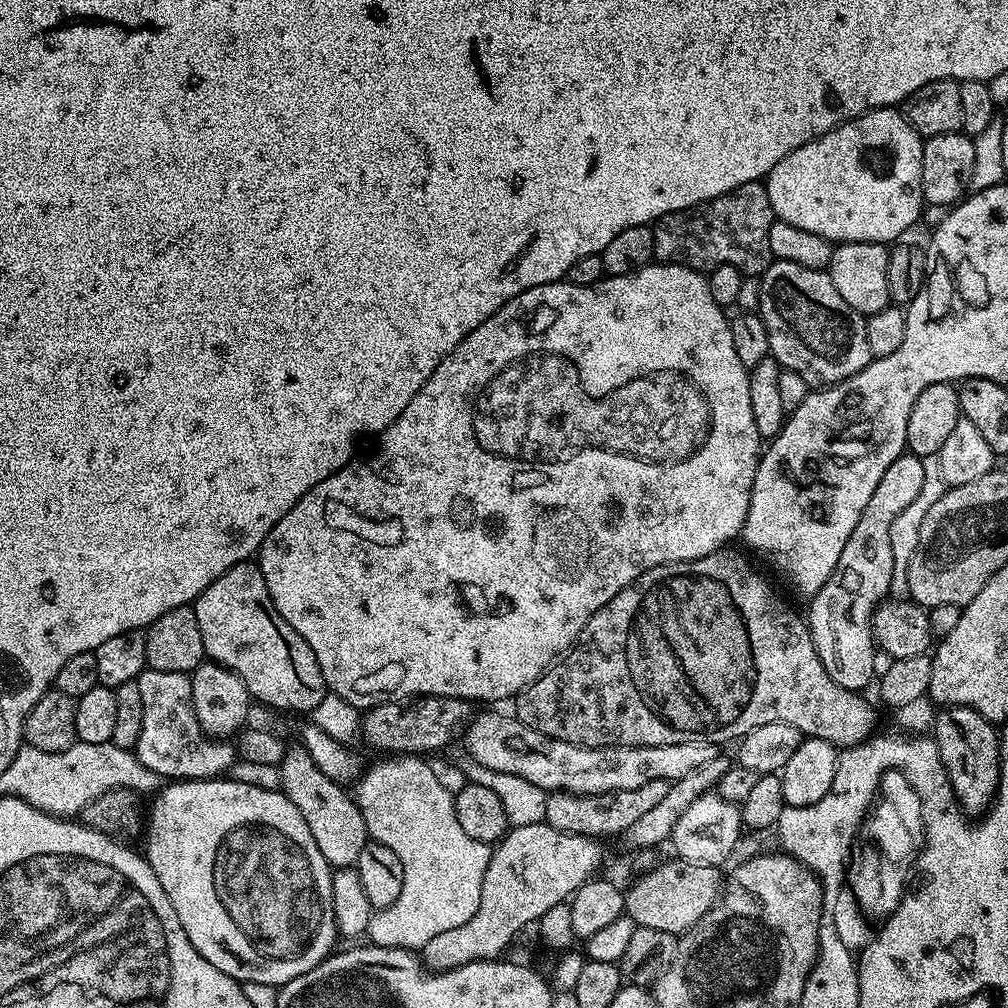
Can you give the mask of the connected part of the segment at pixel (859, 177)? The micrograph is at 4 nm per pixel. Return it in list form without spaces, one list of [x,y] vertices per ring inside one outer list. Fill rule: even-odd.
[[[895,107],[875,108],[872,112],[866,112],[862,116],[856,116],[852,120],[847,120],[836,128],[832,128],[826,134],[806,142],[806,146],[798,146],[774,170],[770,170],[766,177],[766,187],[770,206],[775,219],[790,222],[790,226],[798,226],[798,230],[808,230],[810,234],[818,234],[822,238],[839,242],[841,244],[853,244],[854,242],[870,242],[871,244],[891,245],[899,241],[900,236],[907,228],[912,228],[916,224],[916,219],[920,216],[920,208],[925,207],[924,195],[922,194],[922,150],[924,149],[924,140],[914,131],[904,119],[903,115]]]

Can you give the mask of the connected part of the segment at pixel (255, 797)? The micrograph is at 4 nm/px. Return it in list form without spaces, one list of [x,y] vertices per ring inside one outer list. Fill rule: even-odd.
[[[203,778],[172,782],[159,789],[156,801],[152,804],[152,813],[146,816],[146,836],[148,832],[148,865],[154,870],[162,890],[170,898],[174,906],[174,914],[178,914],[178,922],[182,922],[182,930],[186,930],[186,938],[210,962],[210,966],[218,966],[222,974],[238,981],[262,982],[279,986],[314,970],[322,961],[333,955],[337,947],[338,929],[336,925],[334,898],[332,897],[333,869],[322,858],[322,850],[318,850],[318,842],[314,842],[314,834],[310,834],[310,826],[306,826],[306,818],[298,814],[298,806],[290,802],[290,798],[283,791],[262,790],[258,786],[243,784],[231,778]]]

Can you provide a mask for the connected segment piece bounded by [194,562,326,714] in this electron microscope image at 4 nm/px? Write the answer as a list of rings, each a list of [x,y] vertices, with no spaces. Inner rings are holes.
[[[245,562],[230,566],[222,578],[218,578],[194,602],[198,630],[202,630],[202,646],[205,657],[213,664],[228,668],[246,686],[249,697],[253,701],[261,700],[272,708],[281,708],[284,712],[304,712],[311,714],[322,702],[326,694],[326,685],[322,678],[322,670],[314,658],[314,650],[306,646],[304,639],[278,614],[270,594],[266,590],[266,582],[262,578],[259,563]]]

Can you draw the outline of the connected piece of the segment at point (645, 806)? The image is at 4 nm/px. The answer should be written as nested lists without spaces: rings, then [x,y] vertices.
[[[655,780],[646,782],[646,786],[638,786],[638,790],[625,792],[607,792],[602,796],[574,796],[568,792],[554,792],[546,798],[545,824],[554,830],[568,832],[571,836],[611,836],[616,838],[620,833],[633,825],[646,810],[651,810],[662,801],[669,788],[669,781]]]

